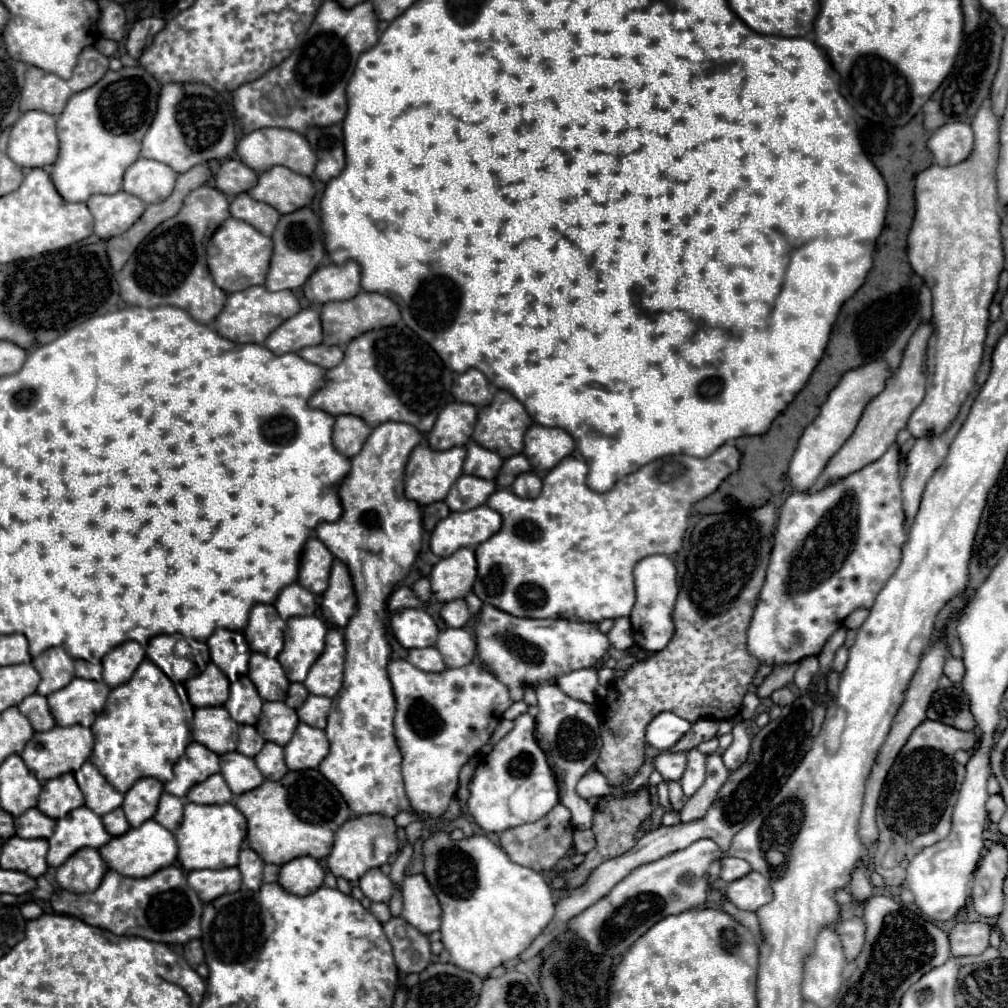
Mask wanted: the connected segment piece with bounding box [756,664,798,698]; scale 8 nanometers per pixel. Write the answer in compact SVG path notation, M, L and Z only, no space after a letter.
M798 664L776 666L774 672L772 672L772 674L758 686L758 692L756 692L756 694L758 694L760 698L770 698L774 690L788 686L788 684L792 682L792 678L794 678L794 670L796 670L796 666L798 666Z

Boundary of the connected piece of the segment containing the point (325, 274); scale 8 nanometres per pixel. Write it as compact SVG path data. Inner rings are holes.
M354 260L346 262L344 266L322 266L304 284L304 296L314 304L352 300L360 290L360 266Z

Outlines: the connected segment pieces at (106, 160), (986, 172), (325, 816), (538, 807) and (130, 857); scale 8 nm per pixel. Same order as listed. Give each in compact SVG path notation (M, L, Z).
M134 66L134 68L120 68L118 72L108 70L100 82L74 94L68 100L56 124L60 154L50 174L54 180L54 186L58 188L60 196L66 202L86 202L94 194L114 194L122 190L122 176L126 168L140 158L142 136L146 134L146 130L150 128L156 116L160 90L162 90L162 84L154 76L150 76L150 72L146 72L140 66Z
M984 102L978 110L978 114L974 116L972 120L972 130L974 130L974 152L968 160L964 160L962 164L958 166L950 166L950 168L942 168L938 164L930 166L928 170L920 172L916 176L916 216L914 216L914 224L912 224L912 230L908 234L908 258L910 258L910 264L914 268L914 272L918 276L924 278L924 284L930 288L932 292L932 336L928 340L928 380L926 380L926 398L922 400L922 404L912 412L910 416L910 422L908 422L908 432L914 436L914 438L922 438L922 436L928 436L928 434L940 434L944 432L952 420L956 418L962 402L966 400L966 396L970 394L970 390L974 388L974 374L982 362L982 354L984 354L984 340L986 340L986 328L988 328L988 322L990 322L990 314L988 314L988 308L992 304L992 298L998 290L998 276L1004 268L1004 250L1002 250L1002 236L1000 236L1000 202L998 202L998 192L996 192L996 164L998 164L998 136L1000 136L1000 128L998 128L998 120L996 116L992 114L990 110L990 102Z
M288 772L282 780L264 780L262 786L236 796L236 808L248 820L248 842L268 864L286 864L300 856L322 860L330 854L336 830L350 818L350 808L340 792L318 772Z
M522 714L514 724L516 726L480 762L470 784L468 812L486 832L504 832L508 828L540 820L558 804L554 774L546 762L546 754L534 740L534 718L530 714Z
M146 820L140 828L130 828L126 834L112 838L98 852L104 858L104 862L108 864L108 868L114 868L118 874L142 878L142 876L152 876L158 868L166 868L166 866L174 864L178 846L176 846L172 832L168 832L154 820Z

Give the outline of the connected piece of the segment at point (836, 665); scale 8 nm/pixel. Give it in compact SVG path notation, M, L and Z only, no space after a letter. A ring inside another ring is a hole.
M842 646L838 652L836 652L836 656L834 656L834 662L832 662L832 672L842 672L842 668L846 668L846 660L848 660L848 648L846 646Z

